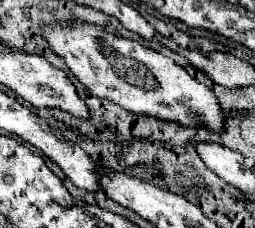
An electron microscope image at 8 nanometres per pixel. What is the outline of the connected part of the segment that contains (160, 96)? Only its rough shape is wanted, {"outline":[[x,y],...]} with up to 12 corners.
{"outline":[[47,25],[49,47],[133,115],[223,133],[213,91],[99,25]]}

